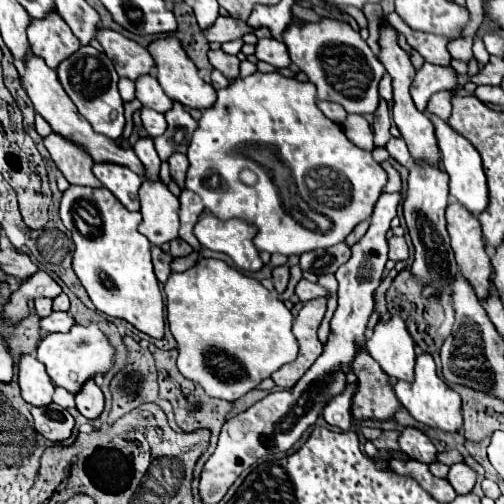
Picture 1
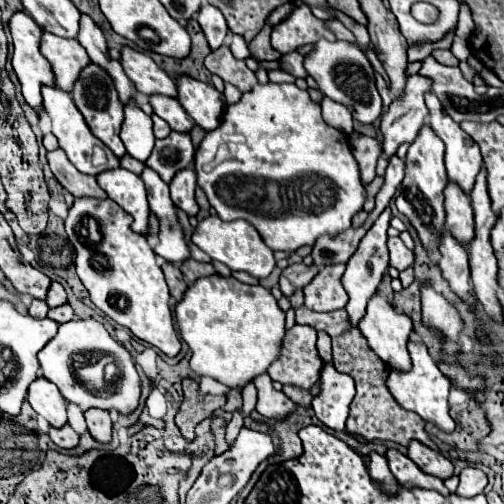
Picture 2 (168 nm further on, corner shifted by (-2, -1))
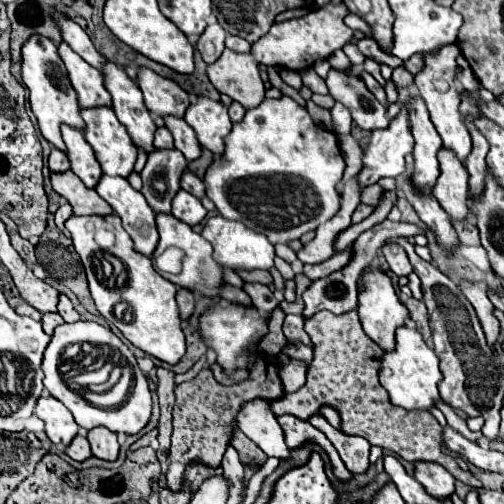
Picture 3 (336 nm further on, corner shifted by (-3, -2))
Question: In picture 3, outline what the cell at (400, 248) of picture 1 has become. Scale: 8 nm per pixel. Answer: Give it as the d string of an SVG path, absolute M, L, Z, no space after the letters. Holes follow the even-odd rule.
M385 243L381 251L383 251L383 255L385 255L385 259L387 259L389 267L391 267L391 271L397 277L409 275L413 271L413 267L411 267L411 263L409 263L409 259L405 255L405 249L401 245L397 245L397 243Z

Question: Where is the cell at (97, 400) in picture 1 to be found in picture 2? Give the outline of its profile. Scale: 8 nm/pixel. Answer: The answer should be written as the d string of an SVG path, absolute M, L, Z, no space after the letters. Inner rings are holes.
M90 408L88 412L84 412L86 422L88 422L88 430L92 434L92 438L96 442L108 444L112 440L112 420L110 414L98 408Z

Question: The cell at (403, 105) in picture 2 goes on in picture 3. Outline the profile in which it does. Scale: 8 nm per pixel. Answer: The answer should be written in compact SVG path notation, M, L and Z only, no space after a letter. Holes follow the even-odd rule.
M407 103L401 105L401 111L397 113L397 117L391 119L389 127L387 129L375 129L371 133L371 141L369 141L369 147L365 147L365 157L363 157L363 173L359 173L359 179L361 179L361 185L371 185L371 183L377 183L381 177L397 177L399 173L405 171L405 155L413 151L415 147L415 141L413 141L413 135L411 135L411 129L409 129L409 107Z

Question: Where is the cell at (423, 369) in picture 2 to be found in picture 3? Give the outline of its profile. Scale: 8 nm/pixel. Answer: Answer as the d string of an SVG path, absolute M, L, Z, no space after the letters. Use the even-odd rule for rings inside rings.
M399 327L397 329L397 347L393 353L385 353L383 365L379 371L379 381L387 389L391 403L407 409L407 411L429 411L435 407L439 399L439 381L443 379L439 371L439 361L431 347L423 341L417 329Z

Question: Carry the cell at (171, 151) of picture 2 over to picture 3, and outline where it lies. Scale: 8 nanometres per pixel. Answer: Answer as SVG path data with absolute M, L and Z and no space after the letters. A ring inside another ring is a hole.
M155 149L151 151L147 165L141 171L143 189L147 203L155 213L169 213L171 201L181 187L181 175L185 173L189 161L179 153L179 149Z

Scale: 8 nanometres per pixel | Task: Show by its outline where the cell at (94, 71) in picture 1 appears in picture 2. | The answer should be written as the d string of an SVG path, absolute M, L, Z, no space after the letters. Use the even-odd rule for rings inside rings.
M96 64L86 66L82 70L82 74L80 74L80 80L74 84L72 100L78 106L80 114L84 116L88 128L94 132L94 136L98 140L102 140L114 152L114 156L122 158L126 154L126 148L124 148L124 144L120 140L120 126L124 122L124 106L118 100L118 92L116 92L116 88L112 84L112 78Z

